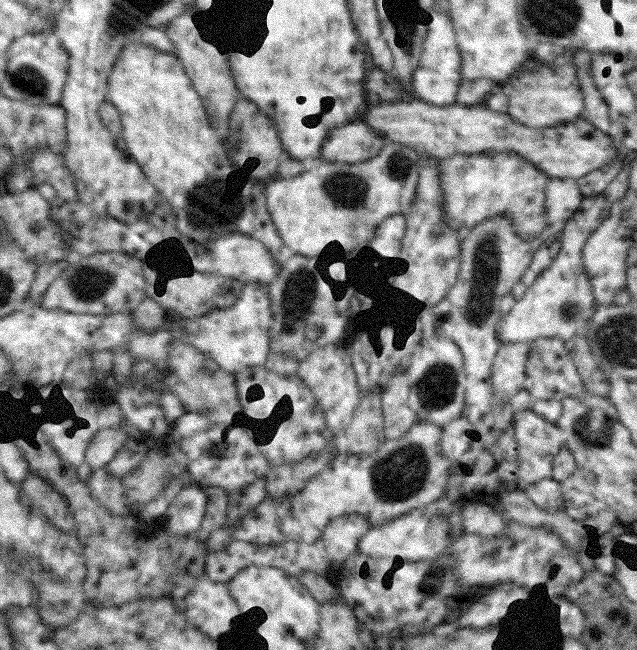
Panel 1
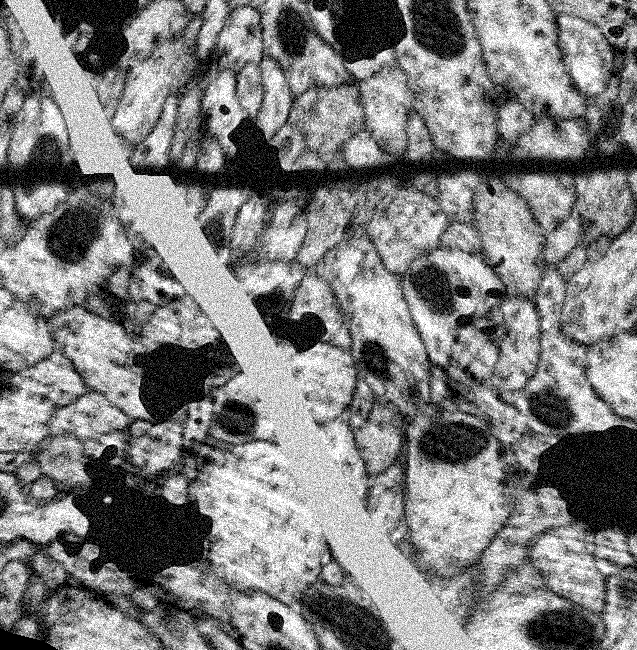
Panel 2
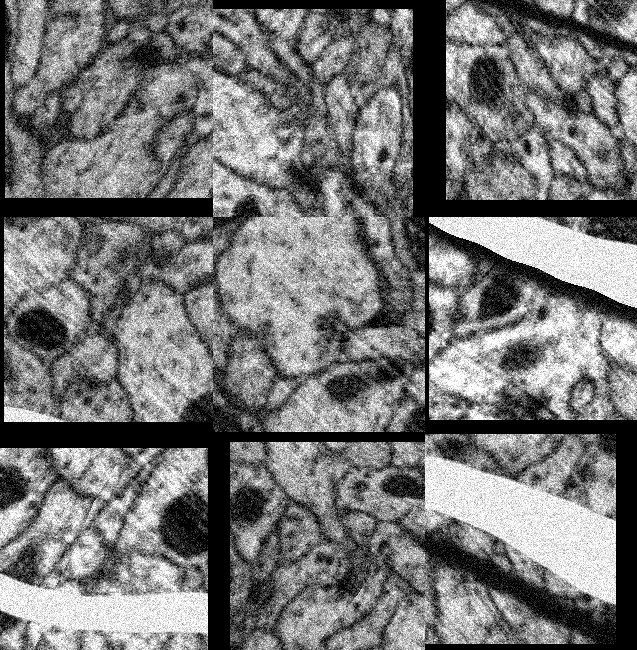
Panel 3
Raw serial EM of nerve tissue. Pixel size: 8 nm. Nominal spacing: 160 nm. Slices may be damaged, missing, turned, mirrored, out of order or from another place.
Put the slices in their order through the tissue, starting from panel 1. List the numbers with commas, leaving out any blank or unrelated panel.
1, 3, 2

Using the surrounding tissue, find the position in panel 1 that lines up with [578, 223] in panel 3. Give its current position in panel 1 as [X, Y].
[167, 221]

